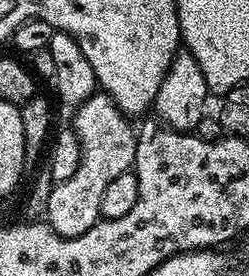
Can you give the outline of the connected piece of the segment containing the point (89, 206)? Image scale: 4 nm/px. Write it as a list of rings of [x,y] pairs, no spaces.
[[[96,91],[74,110],[73,117],[75,138],[79,140],[77,171],[73,171],[69,179],[52,184],[45,214],[47,224],[52,225],[62,237],[85,235],[89,227],[97,224],[101,219],[101,194],[105,187],[109,187],[112,179],[128,172],[135,164],[136,126],[106,93]]]

